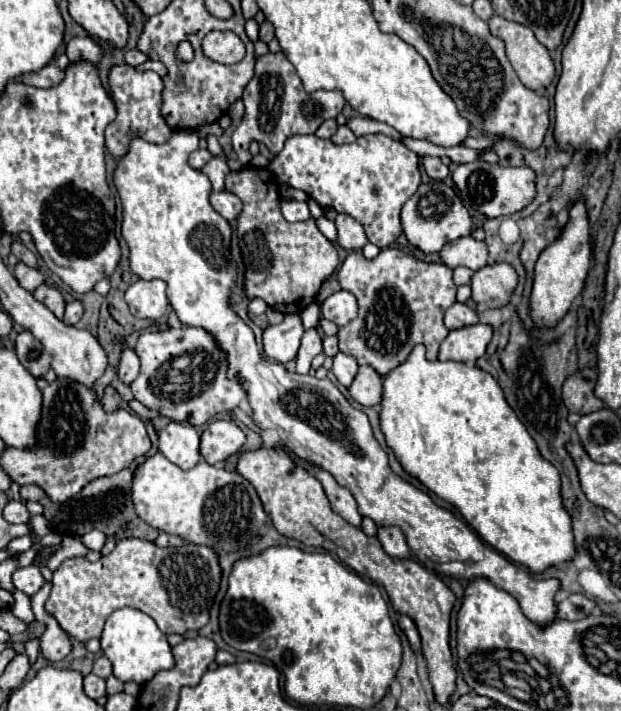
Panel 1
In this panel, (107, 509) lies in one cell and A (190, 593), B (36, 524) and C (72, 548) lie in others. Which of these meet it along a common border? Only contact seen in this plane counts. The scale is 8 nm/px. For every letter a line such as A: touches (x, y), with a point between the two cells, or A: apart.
A: touches (135, 537)
B: touches (47, 520)
C: touches (72, 535)

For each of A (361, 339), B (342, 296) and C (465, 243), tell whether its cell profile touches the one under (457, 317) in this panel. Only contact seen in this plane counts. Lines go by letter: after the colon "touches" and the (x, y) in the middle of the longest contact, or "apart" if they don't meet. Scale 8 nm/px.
A: touches (444, 314)
B: apart
C: apart

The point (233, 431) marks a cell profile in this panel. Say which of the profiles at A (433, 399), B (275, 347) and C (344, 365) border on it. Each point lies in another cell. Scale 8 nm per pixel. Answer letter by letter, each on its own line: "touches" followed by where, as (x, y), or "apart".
A: apart
B: apart
C: apart

